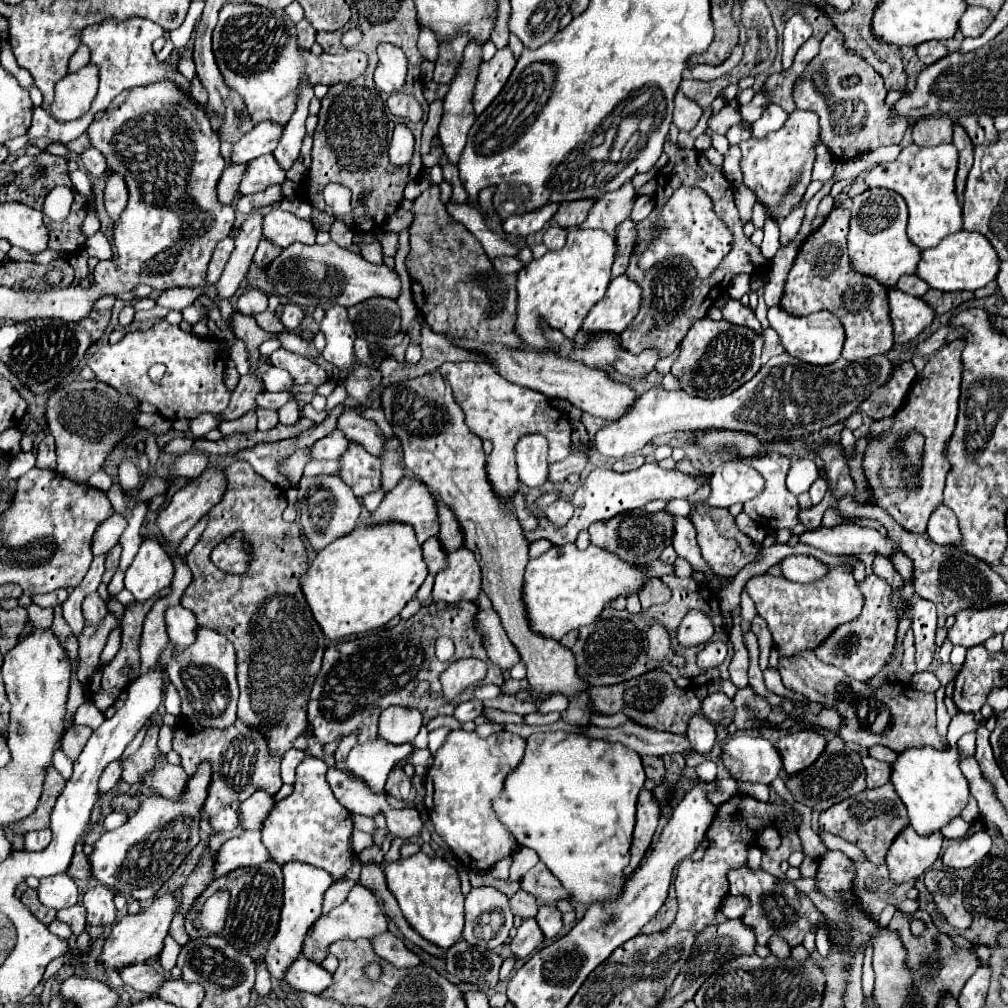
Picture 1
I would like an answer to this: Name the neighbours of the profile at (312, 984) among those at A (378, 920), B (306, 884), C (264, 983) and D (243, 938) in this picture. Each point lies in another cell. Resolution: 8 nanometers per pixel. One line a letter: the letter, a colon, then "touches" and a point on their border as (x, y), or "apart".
A: touches (308, 959)
B: touches (290, 966)
C: apart
D: apart

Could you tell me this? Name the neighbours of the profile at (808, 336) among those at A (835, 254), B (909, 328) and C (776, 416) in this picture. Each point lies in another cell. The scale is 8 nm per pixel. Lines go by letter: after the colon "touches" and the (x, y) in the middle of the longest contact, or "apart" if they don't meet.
A: touches (817, 312)
B: apart
C: touches (809, 362)

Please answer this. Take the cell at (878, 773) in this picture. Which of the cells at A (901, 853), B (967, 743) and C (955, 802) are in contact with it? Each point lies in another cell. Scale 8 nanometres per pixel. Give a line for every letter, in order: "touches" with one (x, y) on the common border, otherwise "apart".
A: apart
B: apart
C: touches (889, 772)

